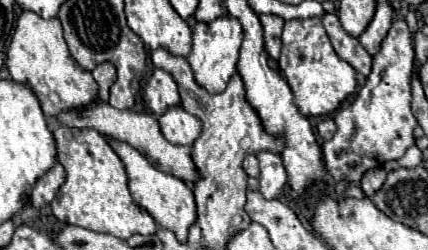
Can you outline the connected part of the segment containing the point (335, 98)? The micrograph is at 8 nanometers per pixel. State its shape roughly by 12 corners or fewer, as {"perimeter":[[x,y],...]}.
{"perimeter":[[321,18],[289,20],[279,68],[303,116],[355,92]]}

